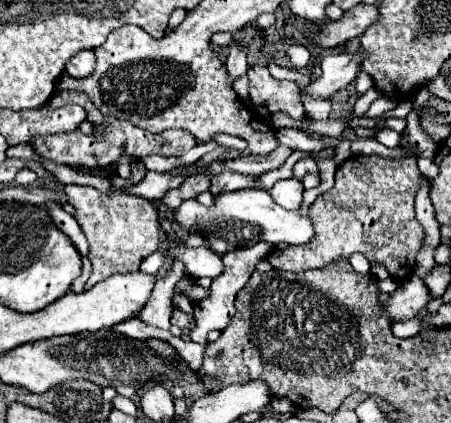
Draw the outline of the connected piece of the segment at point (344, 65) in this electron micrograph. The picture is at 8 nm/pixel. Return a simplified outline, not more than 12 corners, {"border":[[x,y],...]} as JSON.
{"border":[[363,53],[325,55],[323,73],[301,91],[301,99],[329,99],[347,87]]}

